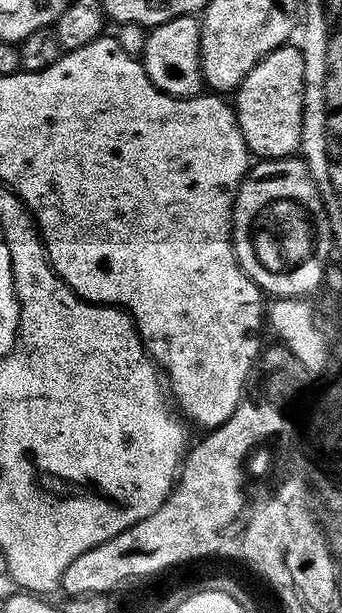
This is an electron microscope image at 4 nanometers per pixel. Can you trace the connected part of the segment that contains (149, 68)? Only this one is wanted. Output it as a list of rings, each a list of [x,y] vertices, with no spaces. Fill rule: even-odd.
[[[195,16],[170,19],[161,25],[151,26],[148,29],[142,60],[146,75],[150,75],[150,83],[154,83],[154,87],[158,87],[163,93],[168,93],[172,97],[198,97],[205,92],[202,55],[200,54],[200,21]]]

